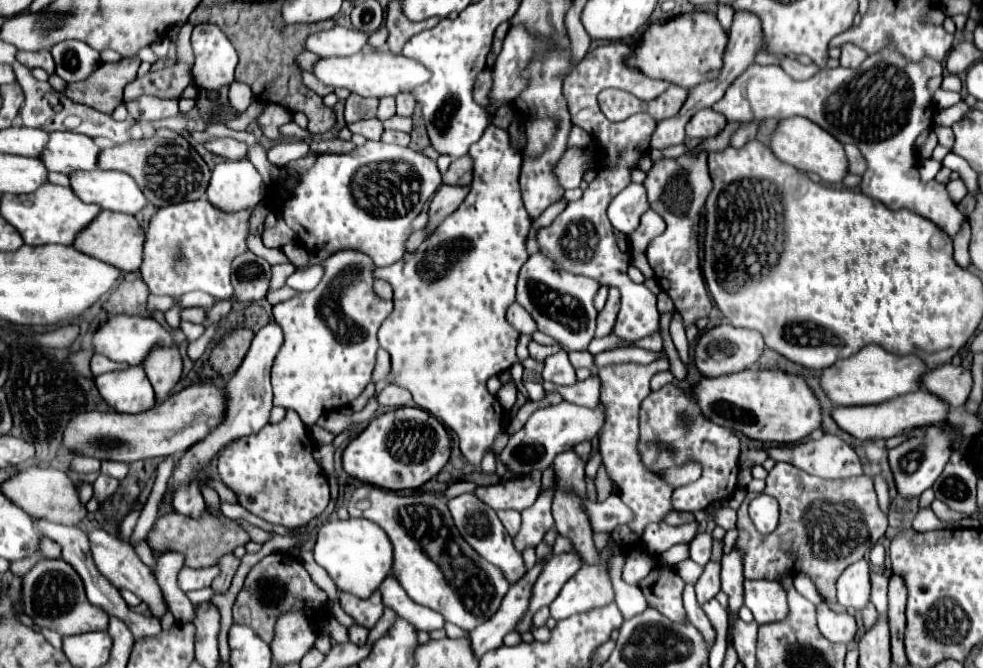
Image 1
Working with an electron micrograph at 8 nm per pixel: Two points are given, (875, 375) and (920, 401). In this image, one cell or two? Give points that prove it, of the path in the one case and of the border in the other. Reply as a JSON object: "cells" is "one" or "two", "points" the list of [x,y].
{"cells":"two","points":[[834,405],[866,406],[869,404],[880,404],[884,401],[895,399],[897,396],[916,392],[920,389]]}

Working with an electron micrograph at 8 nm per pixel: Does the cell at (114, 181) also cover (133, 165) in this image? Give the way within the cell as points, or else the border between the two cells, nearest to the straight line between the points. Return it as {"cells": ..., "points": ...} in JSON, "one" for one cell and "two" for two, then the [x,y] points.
{"cells":"two","points":[[98,169],[121,171],[131,176],[137,183],[137,186],[143,191],[149,206]]}

